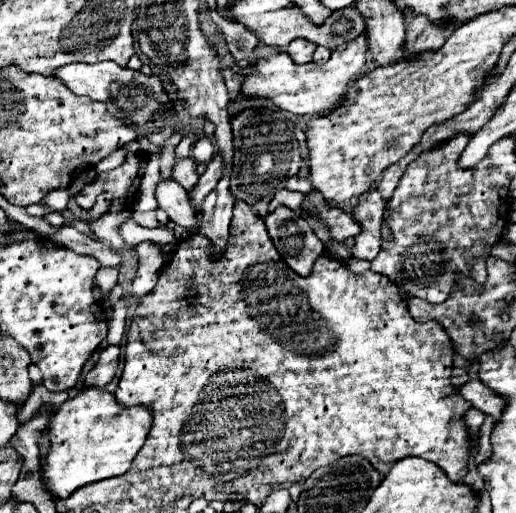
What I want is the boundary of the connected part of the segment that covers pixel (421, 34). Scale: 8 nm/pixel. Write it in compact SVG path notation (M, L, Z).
M415 16L407 24L407 34L405 34L405 56L419 56L419 52L435 52L441 48L443 40L451 36L453 26L449 22L429 22L427 16Z

